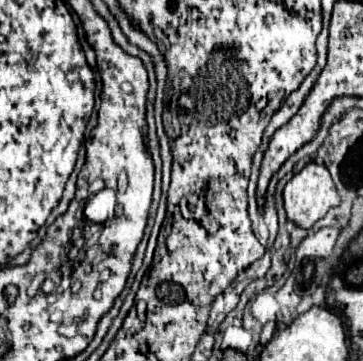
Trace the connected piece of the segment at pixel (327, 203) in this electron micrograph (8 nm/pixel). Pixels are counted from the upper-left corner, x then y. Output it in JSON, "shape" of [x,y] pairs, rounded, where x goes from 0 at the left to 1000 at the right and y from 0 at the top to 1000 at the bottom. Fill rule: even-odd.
{"shape":[[[854,449],[782,521],[782,576],[793,609],[826,632],[860,632],[871,609],[893,604],[904,576],[937,565],[898,460]]]}

